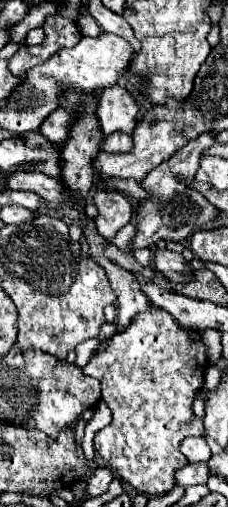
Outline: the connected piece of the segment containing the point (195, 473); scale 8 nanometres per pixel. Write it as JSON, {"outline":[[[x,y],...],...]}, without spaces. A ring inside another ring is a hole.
{"outline":[[[206,462],[202,464],[186,464],[182,468],[178,468],[178,472],[174,472],[176,476],[176,484],[180,486],[194,486],[194,484],[204,484],[210,476],[210,470],[206,466]]]}

